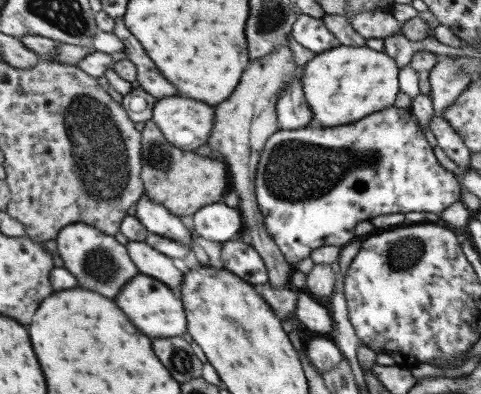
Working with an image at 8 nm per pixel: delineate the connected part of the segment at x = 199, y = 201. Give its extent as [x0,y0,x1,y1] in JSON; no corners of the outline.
[141,120,230,215]

